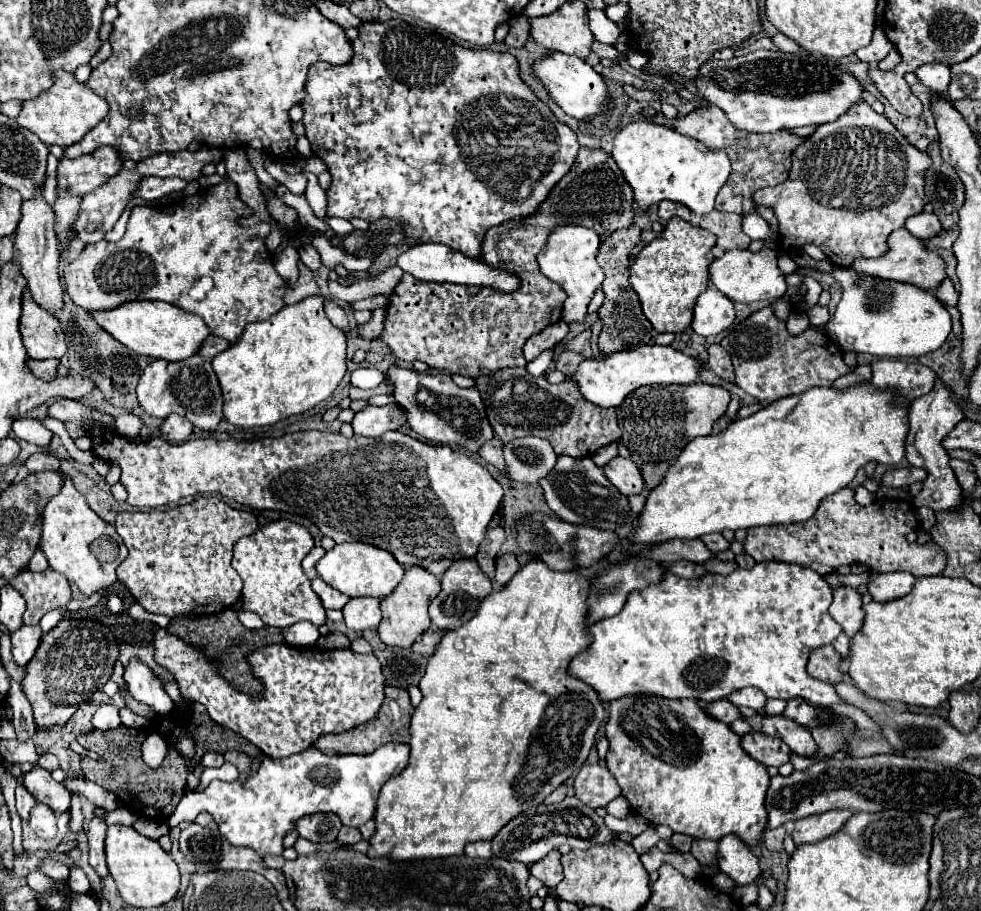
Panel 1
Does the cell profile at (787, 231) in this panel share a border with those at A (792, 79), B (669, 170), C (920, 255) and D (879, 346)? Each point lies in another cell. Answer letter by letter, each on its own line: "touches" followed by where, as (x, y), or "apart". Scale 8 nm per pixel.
A: touches (842, 114)
B: apart
C: touches (880, 254)
D: touches (842, 267)

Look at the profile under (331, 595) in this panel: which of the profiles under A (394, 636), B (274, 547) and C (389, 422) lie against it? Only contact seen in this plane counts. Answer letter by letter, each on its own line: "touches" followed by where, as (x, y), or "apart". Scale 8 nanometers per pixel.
A: apart
B: touches (317, 595)
C: apart

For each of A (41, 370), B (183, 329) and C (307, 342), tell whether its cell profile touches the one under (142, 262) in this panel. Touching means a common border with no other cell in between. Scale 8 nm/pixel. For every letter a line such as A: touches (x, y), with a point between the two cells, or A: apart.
A: apart
B: touches (159, 300)
C: touches (257, 321)

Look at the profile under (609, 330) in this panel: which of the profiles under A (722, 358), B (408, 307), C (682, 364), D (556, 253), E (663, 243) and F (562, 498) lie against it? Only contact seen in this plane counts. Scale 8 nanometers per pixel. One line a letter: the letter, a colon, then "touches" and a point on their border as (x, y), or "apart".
A: apart
B: touches (617, 231)
C: touches (625, 350)
D: touches (599, 264)
E: touches (639, 299)
F: apart

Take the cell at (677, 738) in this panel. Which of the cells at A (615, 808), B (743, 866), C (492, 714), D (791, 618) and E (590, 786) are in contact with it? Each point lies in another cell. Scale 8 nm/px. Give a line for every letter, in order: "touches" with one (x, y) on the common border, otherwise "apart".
A: touches (627, 802)
B: touches (738, 837)
C: touches (606, 714)
D: touches (659, 696)
E: touches (615, 779)

